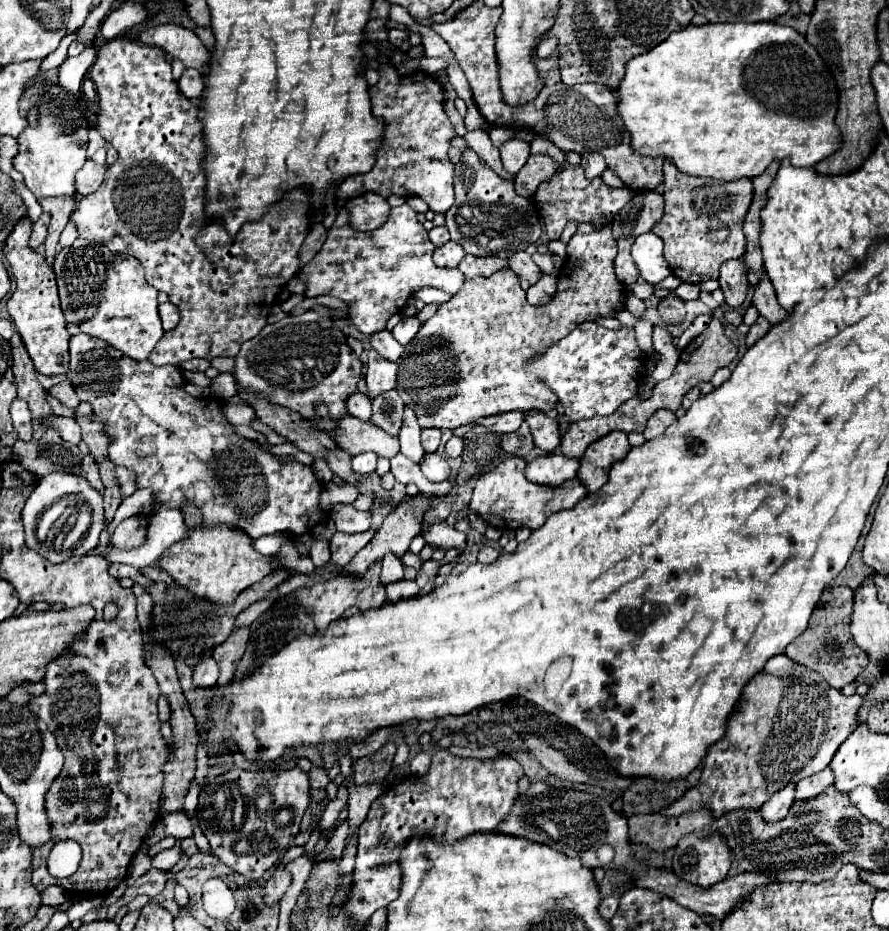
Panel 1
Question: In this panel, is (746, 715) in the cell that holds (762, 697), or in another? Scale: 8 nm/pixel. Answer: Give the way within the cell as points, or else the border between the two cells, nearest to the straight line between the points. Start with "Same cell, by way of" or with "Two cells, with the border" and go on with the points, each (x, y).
Same cell, by way of (749, 703)

